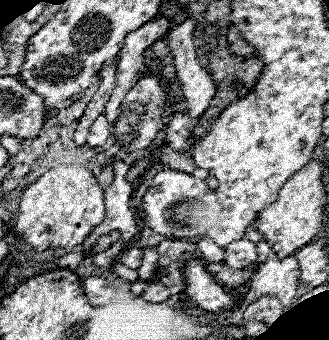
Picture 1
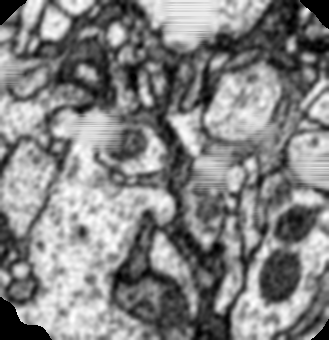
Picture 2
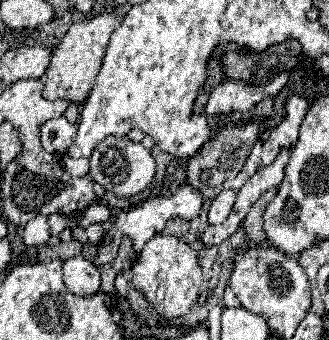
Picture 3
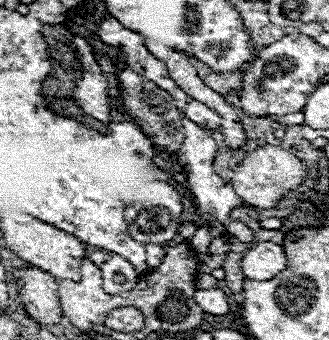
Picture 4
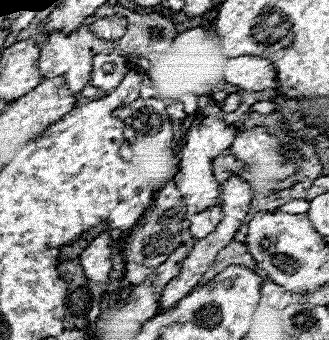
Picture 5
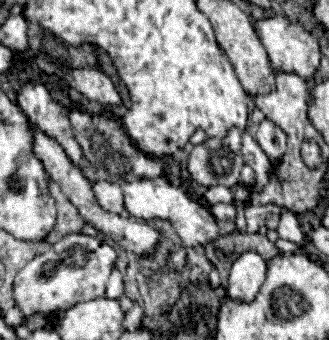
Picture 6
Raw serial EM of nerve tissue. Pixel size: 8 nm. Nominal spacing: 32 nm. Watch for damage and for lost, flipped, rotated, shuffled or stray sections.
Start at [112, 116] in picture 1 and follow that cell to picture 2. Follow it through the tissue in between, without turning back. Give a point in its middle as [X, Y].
[229, 246]

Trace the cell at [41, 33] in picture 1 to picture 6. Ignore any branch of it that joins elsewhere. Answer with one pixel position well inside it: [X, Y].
[14, 188]

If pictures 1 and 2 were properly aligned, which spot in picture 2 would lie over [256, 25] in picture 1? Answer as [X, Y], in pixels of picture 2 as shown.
[138, 335]

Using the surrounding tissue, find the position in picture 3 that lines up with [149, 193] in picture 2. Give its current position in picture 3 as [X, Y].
[171, 141]

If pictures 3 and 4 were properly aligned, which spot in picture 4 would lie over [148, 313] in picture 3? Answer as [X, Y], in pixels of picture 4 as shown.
[305, 198]

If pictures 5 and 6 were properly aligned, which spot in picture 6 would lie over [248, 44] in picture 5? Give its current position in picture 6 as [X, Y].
[275, 281]

